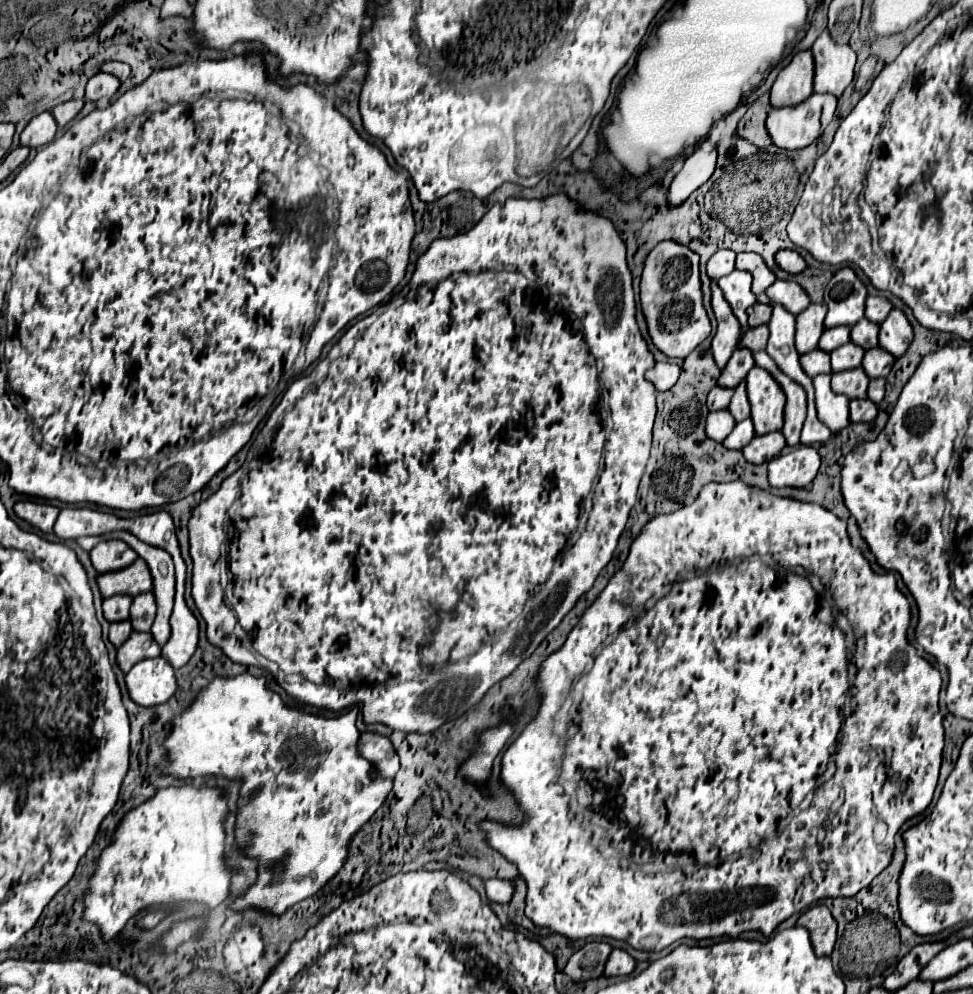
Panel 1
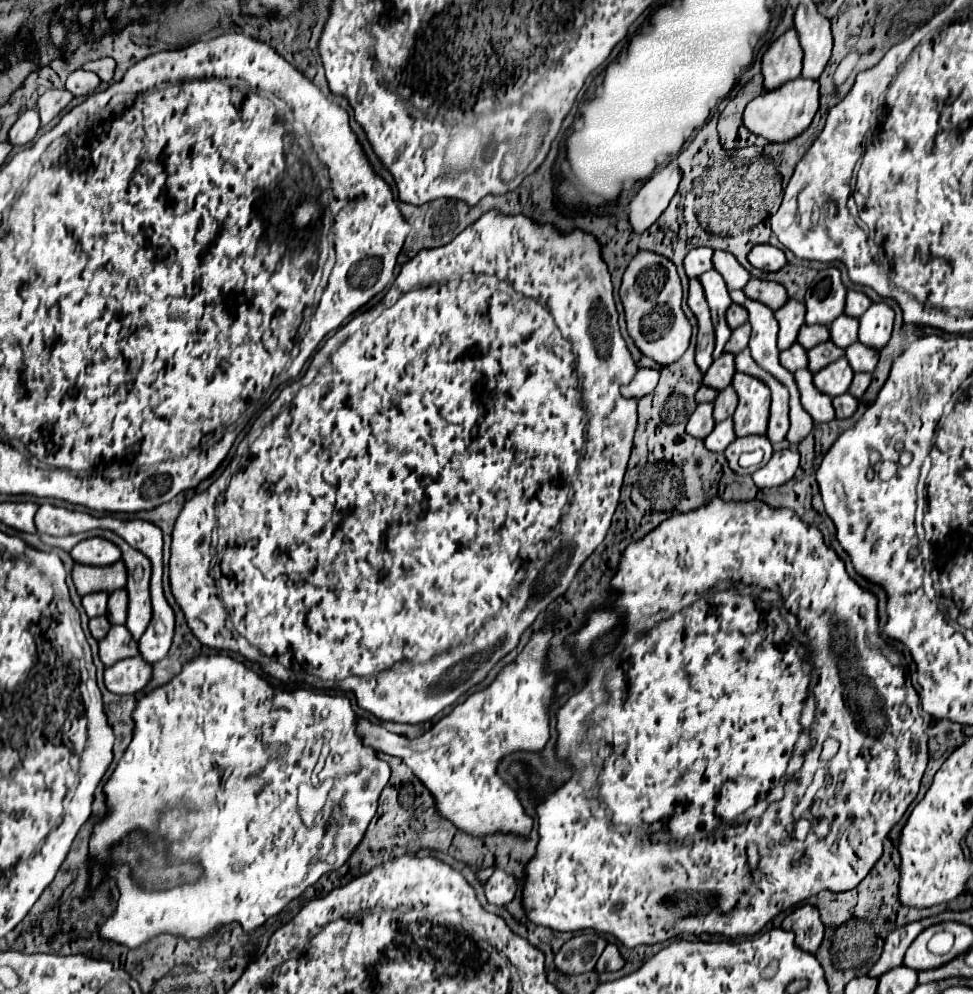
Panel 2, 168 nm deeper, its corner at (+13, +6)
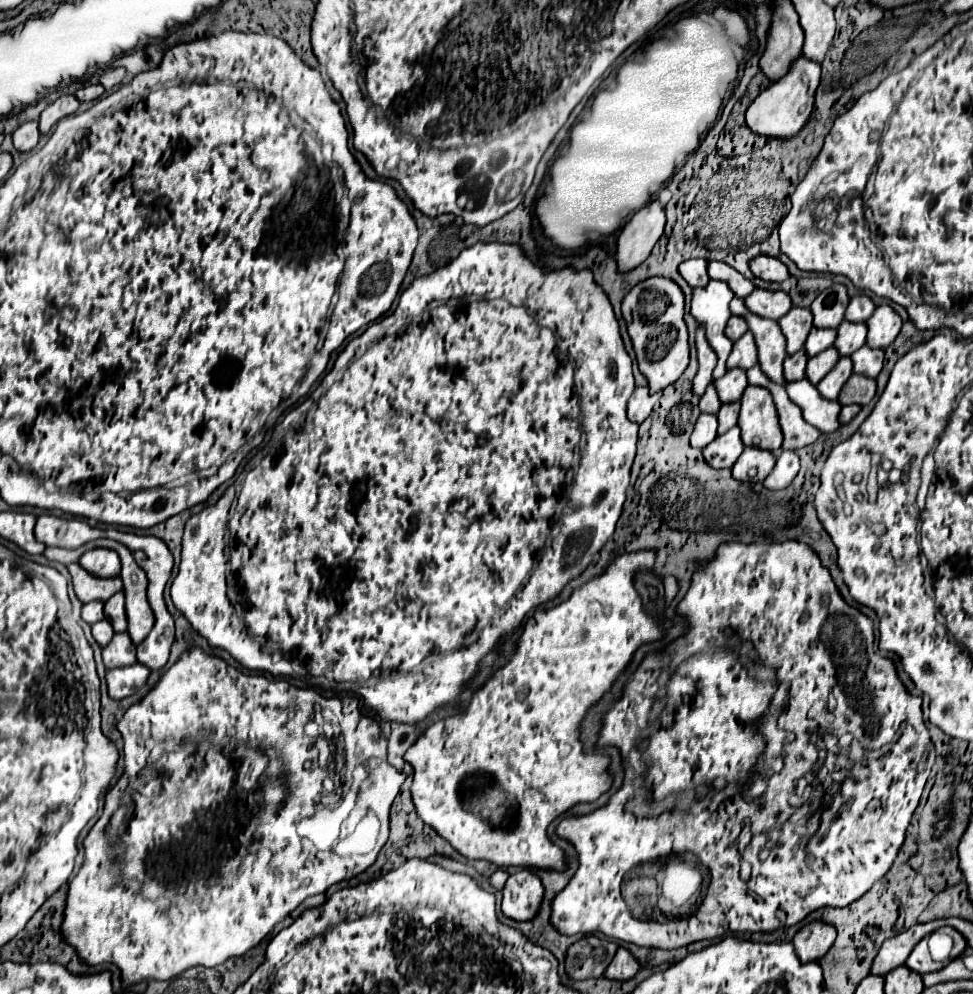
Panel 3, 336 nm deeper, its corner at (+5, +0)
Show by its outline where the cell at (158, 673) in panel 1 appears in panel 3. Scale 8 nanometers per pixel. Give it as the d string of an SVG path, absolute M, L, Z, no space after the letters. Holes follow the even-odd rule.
M141 663L107 671L109 697L111 699L123 699L123 697L133 695L137 689L141 689L147 683L149 675L151 675L151 671Z

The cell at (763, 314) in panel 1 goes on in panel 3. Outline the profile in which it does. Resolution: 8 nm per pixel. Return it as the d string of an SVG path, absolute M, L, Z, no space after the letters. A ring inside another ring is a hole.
M733 315L733 317L729 319L727 329L725 329L725 333L727 333L727 337L729 337L731 341L737 341L745 331L747 331L747 323L745 323L743 317L737 317L737 315Z

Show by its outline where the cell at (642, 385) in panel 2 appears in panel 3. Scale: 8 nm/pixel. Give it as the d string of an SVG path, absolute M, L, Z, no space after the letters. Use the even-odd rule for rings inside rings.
M637 387L627 403L627 415L631 421L641 423L651 413L653 405L659 401L661 393L651 393L647 387Z

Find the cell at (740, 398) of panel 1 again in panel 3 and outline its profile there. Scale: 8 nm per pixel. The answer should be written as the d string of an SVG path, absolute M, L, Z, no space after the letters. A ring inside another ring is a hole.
M725 403L725 405L721 405L721 409L717 413L717 419L719 419L719 435L727 433L731 427L737 425L739 409L741 409L739 403Z

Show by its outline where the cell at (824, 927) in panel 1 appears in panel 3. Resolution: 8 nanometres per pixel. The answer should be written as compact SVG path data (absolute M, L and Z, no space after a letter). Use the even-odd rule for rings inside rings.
M811 921L793 937L795 951L803 963L819 961L835 941L835 929L823 921Z

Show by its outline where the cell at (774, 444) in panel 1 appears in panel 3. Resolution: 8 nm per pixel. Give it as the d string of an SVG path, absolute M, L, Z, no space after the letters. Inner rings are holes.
M745 447L745 451L741 453L741 457L735 461L733 465L733 477L737 481L747 481L747 471L751 467L757 467L759 473L757 473L757 481L763 481L775 467L775 455L771 451L763 451L763 449L757 449L757 447Z

